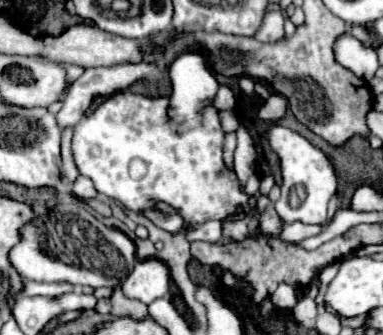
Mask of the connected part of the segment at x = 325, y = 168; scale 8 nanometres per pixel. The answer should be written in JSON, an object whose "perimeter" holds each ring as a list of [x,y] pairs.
{"perimeter":[[[273,125],[269,129],[269,143],[271,143],[271,149],[281,159],[281,173],[283,173],[281,197],[275,203],[277,215],[285,221],[323,223],[327,219],[329,199],[337,191],[337,175],[329,159],[319,149],[315,149],[305,137],[301,137],[289,127]]]}

